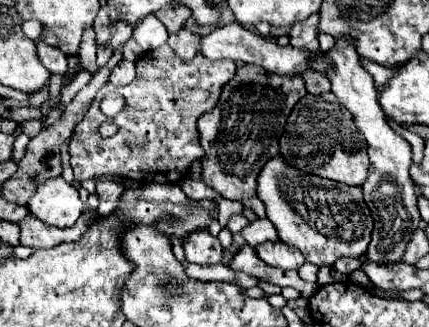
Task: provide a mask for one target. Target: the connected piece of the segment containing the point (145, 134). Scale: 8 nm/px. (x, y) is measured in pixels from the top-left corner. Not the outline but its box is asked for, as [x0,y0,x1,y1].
[69,44,235,184]

